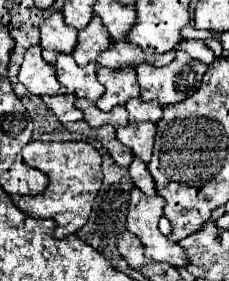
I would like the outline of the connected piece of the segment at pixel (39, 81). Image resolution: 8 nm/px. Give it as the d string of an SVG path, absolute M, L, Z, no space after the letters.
M31 46L25 52L25 60L19 70L19 82L35 96L57 96L61 84L53 72L53 66L41 58L41 48Z

